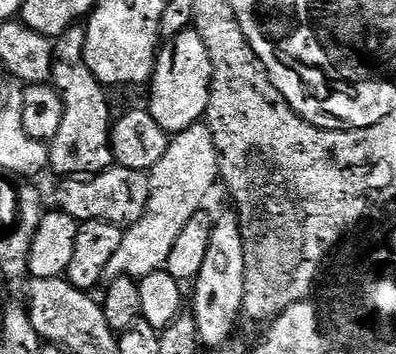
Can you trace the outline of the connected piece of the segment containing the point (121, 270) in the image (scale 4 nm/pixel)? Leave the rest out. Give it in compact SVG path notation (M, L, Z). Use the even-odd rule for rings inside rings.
M206 124L190 126L174 135L167 143L167 151L147 178L147 203L143 215L132 226L123 230L121 248L113 252L113 260L109 260L106 277L114 280L129 278L138 280L153 272L164 269L169 260L169 252L173 252L173 244L177 244L177 236L181 228L194 214L200 213L199 201L214 188L219 178L218 155L211 140L211 133Z

